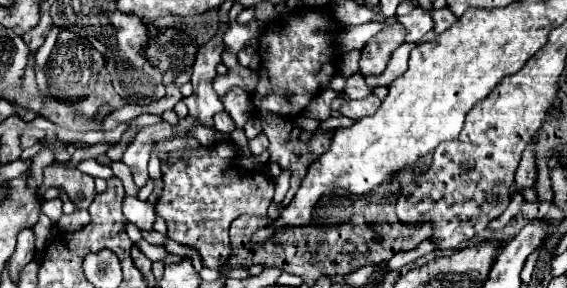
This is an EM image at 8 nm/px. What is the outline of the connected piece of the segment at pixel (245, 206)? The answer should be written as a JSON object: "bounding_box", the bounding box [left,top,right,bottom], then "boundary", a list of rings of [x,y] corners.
{"bounding_box":[156,142,274,268],"boundary":[[[218,142],[208,148],[192,150],[174,166],[166,166],[166,154],[162,154],[164,188],[156,202],[156,214],[164,218],[168,238],[200,250],[206,268],[218,268],[228,258],[230,222],[242,214],[266,214],[274,196],[274,180],[270,180],[266,174],[224,178],[222,170],[232,166],[234,158],[234,142]]]}

